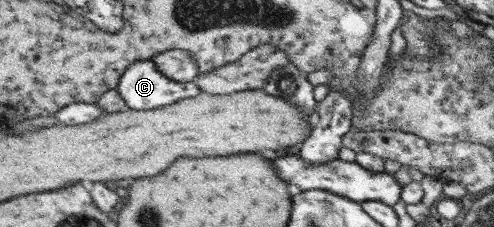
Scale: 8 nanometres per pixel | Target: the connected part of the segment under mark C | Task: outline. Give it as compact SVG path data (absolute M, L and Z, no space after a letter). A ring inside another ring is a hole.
M153 59L133 63L119 82L117 92L131 109L151 111L175 104L178 100L202 94L201 88L192 83L171 80L159 70Z

